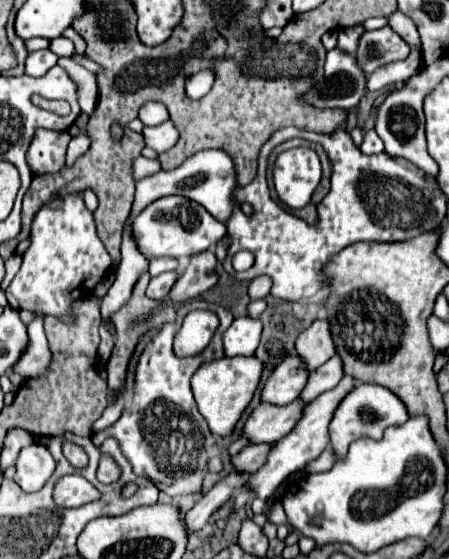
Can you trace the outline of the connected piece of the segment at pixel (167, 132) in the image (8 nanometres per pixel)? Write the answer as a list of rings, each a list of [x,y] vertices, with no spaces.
[[[165,121],[157,127],[143,127],[143,137],[147,147],[151,147],[155,153],[163,153],[177,143],[179,133],[173,127],[173,121]]]

